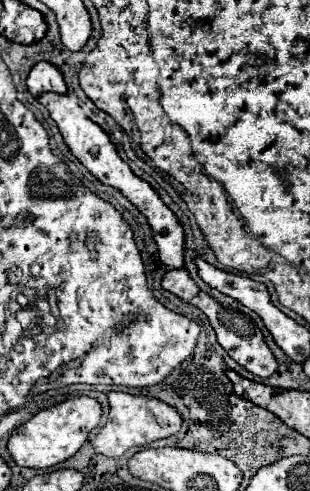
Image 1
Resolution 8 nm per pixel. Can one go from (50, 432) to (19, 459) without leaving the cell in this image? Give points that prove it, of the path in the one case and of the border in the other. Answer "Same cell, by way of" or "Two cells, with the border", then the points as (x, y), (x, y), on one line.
Same cell, by way of (43, 430)

